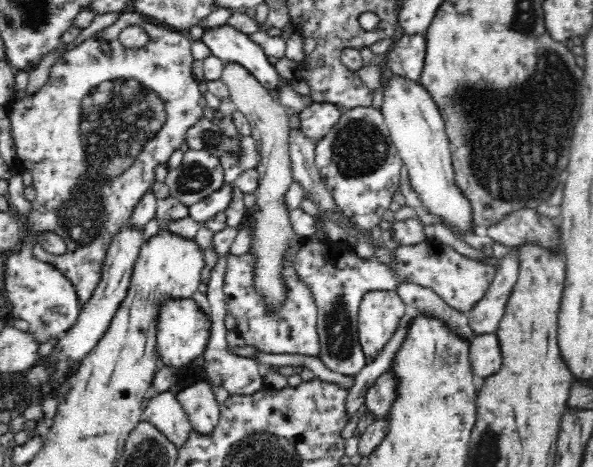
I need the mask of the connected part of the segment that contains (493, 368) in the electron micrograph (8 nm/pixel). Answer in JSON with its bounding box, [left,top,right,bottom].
[468,333,502,381]

